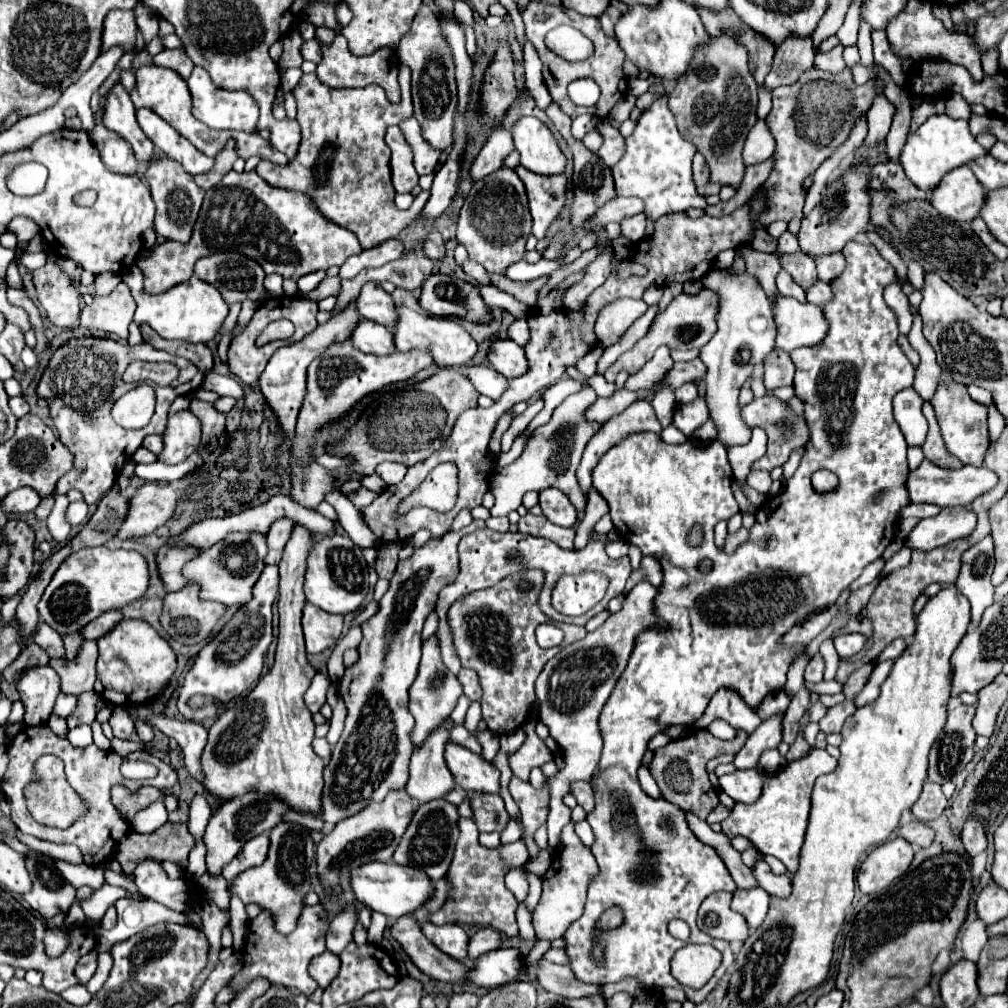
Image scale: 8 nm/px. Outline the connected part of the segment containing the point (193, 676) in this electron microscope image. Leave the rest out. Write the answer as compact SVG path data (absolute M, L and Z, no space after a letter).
M265 566L259 582L253 588L253 600L245 604L231 622L197 654L191 670L185 676L177 708L179 712L193 722L205 722L213 720L213 704L205 708L191 710L189 698L203 694L219 700L221 704L231 702L233 698L241 696L245 690L249 690L261 676L263 670L263 656L271 646L273 634L271 634L271 606L279 594L279 568L277 566Z

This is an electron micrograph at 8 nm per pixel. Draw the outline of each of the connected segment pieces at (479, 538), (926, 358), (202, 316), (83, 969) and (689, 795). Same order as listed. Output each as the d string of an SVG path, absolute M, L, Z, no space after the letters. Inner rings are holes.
M489 528L477 530L477 532L467 534L467 536L461 538L461 542L459 542L459 560L461 560L461 572L459 572L459 576L457 576L457 580L453 584L449 584L449 586L445 586L441 590L439 600L437 600L437 608L435 608L437 614L439 614L439 630L437 630L437 636L439 636L439 644L441 644L443 662L445 662L445 666L453 674L459 674L461 662L459 662L459 656L455 654L455 644L453 644L451 628L449 628L449 622L447 622L447 610L449 610L449 606L457 598L461 598L461 596L465 596L469 592L481 590L481 588L495 586L497 582L501 582L511 572L525 570L525 568L541 568L541 570L545 570L545 586L543 586L541 596L539 596L541 610L549 618L553 618L553 620L583 626L589 618L593 618L595 614L599 614L601 610L605 610L607 604L609 604L609 600L619 596L623 592L625 582L627 582L627 578L631 574L629 558L623 556L619 560L611 560L605 554L603 542L599 542L599 540L591 540L583 550L577 552L577 550L563 550L563 548L559 548L557 544L553 544L547 538L535 538L535 536L527 536L527 534L521 534L521 532L515 532L515 534L511 534L511 532L493 532ZM581 572L601 572L601 574L605 574L609 578L607 596L603 598L603 602L596 604L591 612L587 612L583 616L575 616L575 618L565 618L565 614L559 614L555 608L551 608L551 590L553 590L553 584L563 574L581 574Z
M917 312L913 314L913 326L911 326L907 338L909 338L911 346L921 356L921 364L917 366L913 388L919 392L919 396L923 400L931 400L931 396L935 394L937 382L941 378L941 370L939 370L939 364L935 360L935 350L931 348L931 344L921 334L921 316Z
M133 265L122 275L122 280L129 286L130 292L136 301L137 308L133 317L134 322L145 322L149 324L155 332L159 332L167 340L185 340L191 344L207 344L219 334L219 328L223 320L229 314L229 306L215 290L215 286L199 280L199 278L189 278L187 282L181 282L179 286L173 286L171 290L149 296L143 292L143 274L140 269Z
M91 950L91 952L87 952L85 956L79 958L79 964L75 968L75 974L81 980L81 984L87 984L93 978L93 974L97 970L97 954L99 954L97 950Z
M699 730L691 736L677 738L675 742L669 742L667 746L655 750L649 770L661 790L661 796L665 800L677 804L685 812L693 812L695 816L705 820L707 814L719 804L717 790L711 786L709 778L707 778L705 764L723 752L737 752L743 746L743 742L747 740L747 736L749 734L745 730L737 730L737 736L733 740L719 740L719 738L711 736L707 730Z

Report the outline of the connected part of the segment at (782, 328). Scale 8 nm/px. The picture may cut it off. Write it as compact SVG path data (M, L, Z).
M781 294L775 296L775 324L775 348L783 352L819 344L829 328L819 306L811 306L809 302L799 302Z

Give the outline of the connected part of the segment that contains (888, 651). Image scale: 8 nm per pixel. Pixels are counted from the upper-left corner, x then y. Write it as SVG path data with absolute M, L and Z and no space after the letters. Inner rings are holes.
M899 638L899 640L891 642L891 644L881 652L879 660L895 660L895 658L899 658L899 654L903 654L905 648L907 648L907 640Z

